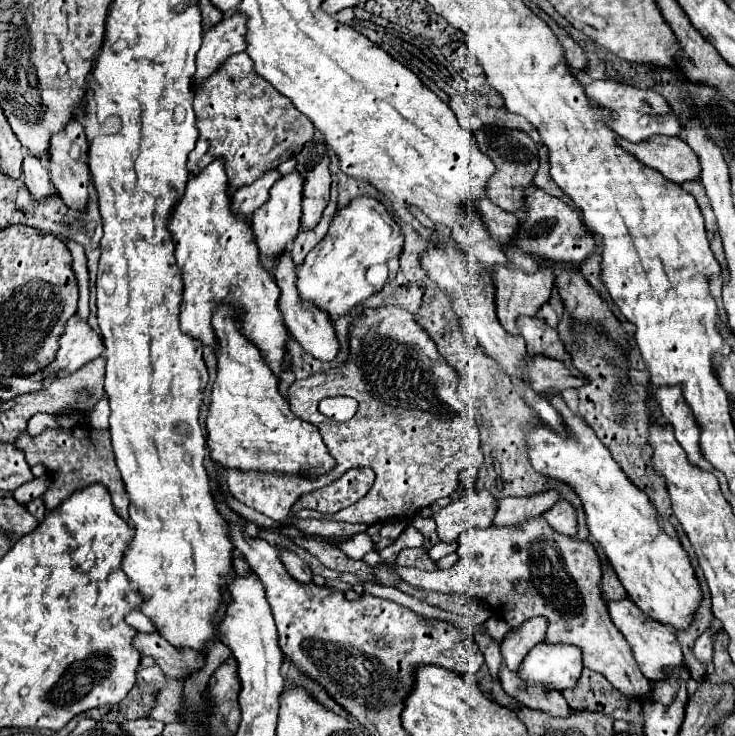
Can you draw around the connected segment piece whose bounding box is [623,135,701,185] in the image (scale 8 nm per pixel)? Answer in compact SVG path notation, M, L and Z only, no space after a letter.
M655 135L643 143L627 143L623 141L623 149L639 157L645 165L657 169L667 179L675 183L699 181L701 165L693 149L679 137Z

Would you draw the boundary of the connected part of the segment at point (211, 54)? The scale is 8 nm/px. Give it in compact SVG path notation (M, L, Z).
M233 11L225 15L217 25L203 31L203 45L197 53L197 73L195 83L199 85L207 75L215 73L215 69L233 53L241 53L247 47L247 15L241 11Z

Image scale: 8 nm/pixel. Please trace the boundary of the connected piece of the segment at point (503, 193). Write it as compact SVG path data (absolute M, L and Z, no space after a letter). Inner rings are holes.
M485 125L481 131L475 131L473 137L475 137L479 149L483 149L483 153L487 153L491 157L491 161L495 161L495 167L497 167L497 173L495 173L495 177L491 177L491 185L487 187L487 197L505 211L521 213L523 197L525 197L527 189L533 187L533 177L539 169L537 145L533 143L533 139L527 133L499 127L499 125Z

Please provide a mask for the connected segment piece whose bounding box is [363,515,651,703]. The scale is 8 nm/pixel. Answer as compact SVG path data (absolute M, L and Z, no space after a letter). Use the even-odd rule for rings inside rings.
M537 515L511 527L471 527L461 533L457 553L459 561L451 569L437 571L399 567L381 559L377 551L365 553L363 561L369 567L391 567L403 581L419 589L477 597L511 627L543 615L549 619L543 643L567 643L583 649L583 665L587 669L605 675L625 697L633 697L639 703L647 701L651 681L639 671L629 643L607 613L607 605L599 593L601 563L589 541L557 533L543 515Z

